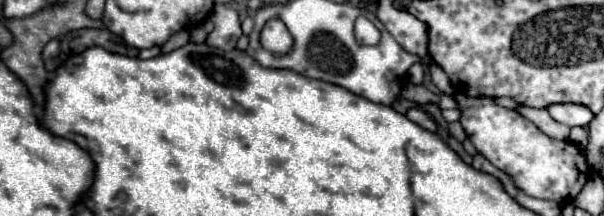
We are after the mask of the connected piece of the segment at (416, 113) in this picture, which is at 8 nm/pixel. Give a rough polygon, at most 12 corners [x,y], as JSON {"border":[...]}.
{"border":[[408,109],[406,117],[428,131],[436,131],[436,123],[422,109]]}

